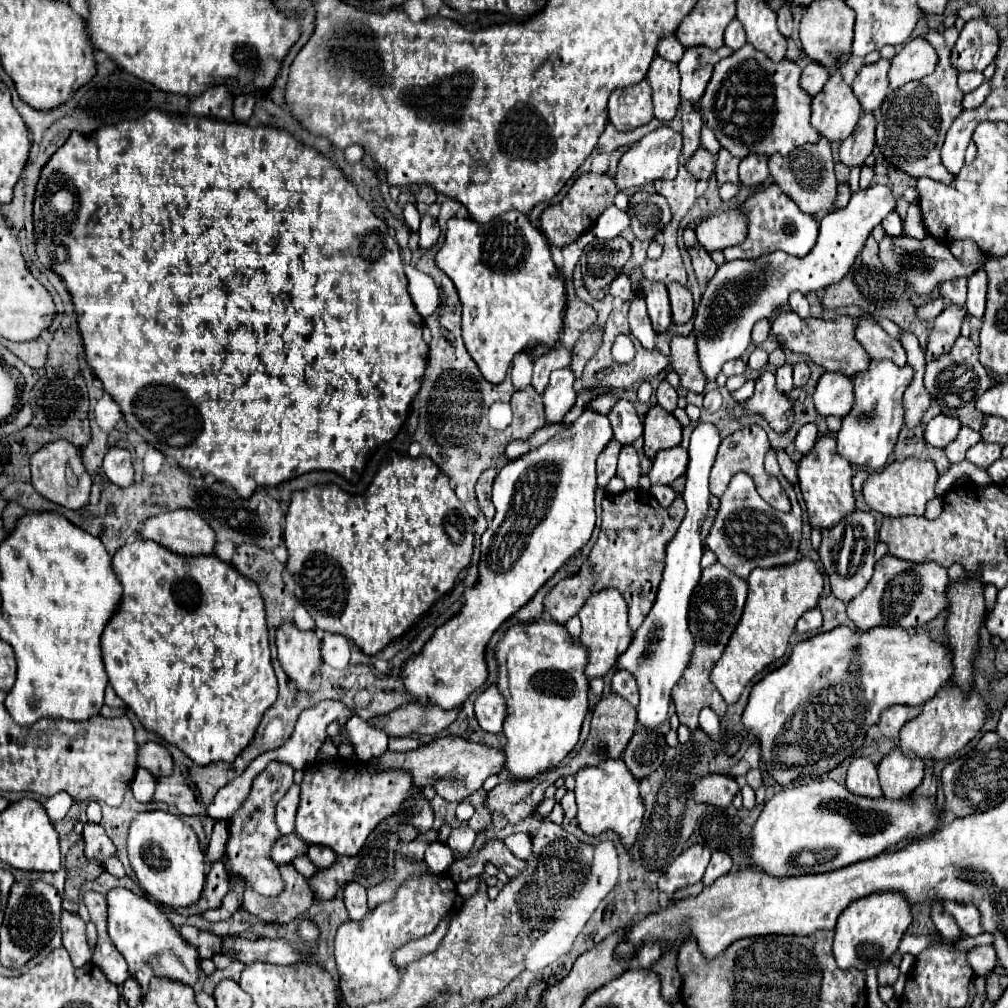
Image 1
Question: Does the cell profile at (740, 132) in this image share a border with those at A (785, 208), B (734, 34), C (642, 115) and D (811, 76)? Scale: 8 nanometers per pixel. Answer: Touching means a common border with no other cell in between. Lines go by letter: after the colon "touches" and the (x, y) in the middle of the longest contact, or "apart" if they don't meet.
A: apart
B: touches (740, 47)
C: apart
D: touches (801, 88)

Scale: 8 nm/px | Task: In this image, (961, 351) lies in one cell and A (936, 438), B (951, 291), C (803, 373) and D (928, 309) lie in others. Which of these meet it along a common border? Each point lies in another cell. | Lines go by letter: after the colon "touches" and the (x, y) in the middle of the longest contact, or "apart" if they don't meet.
A: touches (953, 417)
B: apart
C: apart
D: apart

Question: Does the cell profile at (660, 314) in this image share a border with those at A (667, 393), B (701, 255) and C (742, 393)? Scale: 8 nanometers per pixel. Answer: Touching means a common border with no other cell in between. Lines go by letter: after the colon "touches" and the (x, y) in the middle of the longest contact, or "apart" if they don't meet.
A: apart
B: apart
C: apart

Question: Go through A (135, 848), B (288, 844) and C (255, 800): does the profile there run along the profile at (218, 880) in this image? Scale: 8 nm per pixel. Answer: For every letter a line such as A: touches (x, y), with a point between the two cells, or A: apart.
A: touches (201, 891)
B: apart
C: touches (227, 871)

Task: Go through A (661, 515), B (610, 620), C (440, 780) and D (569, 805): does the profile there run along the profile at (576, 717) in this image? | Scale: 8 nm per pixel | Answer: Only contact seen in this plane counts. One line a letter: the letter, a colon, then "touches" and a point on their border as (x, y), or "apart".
A: touches (555, 621)
B: touches (587, 658)
C: touches (504, 761)
D: apart

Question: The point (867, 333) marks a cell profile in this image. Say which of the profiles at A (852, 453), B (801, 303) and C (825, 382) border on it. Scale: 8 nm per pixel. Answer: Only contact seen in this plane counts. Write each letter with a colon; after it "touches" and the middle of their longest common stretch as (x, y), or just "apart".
A: touches (889, 360)
B: apart
C: apart

